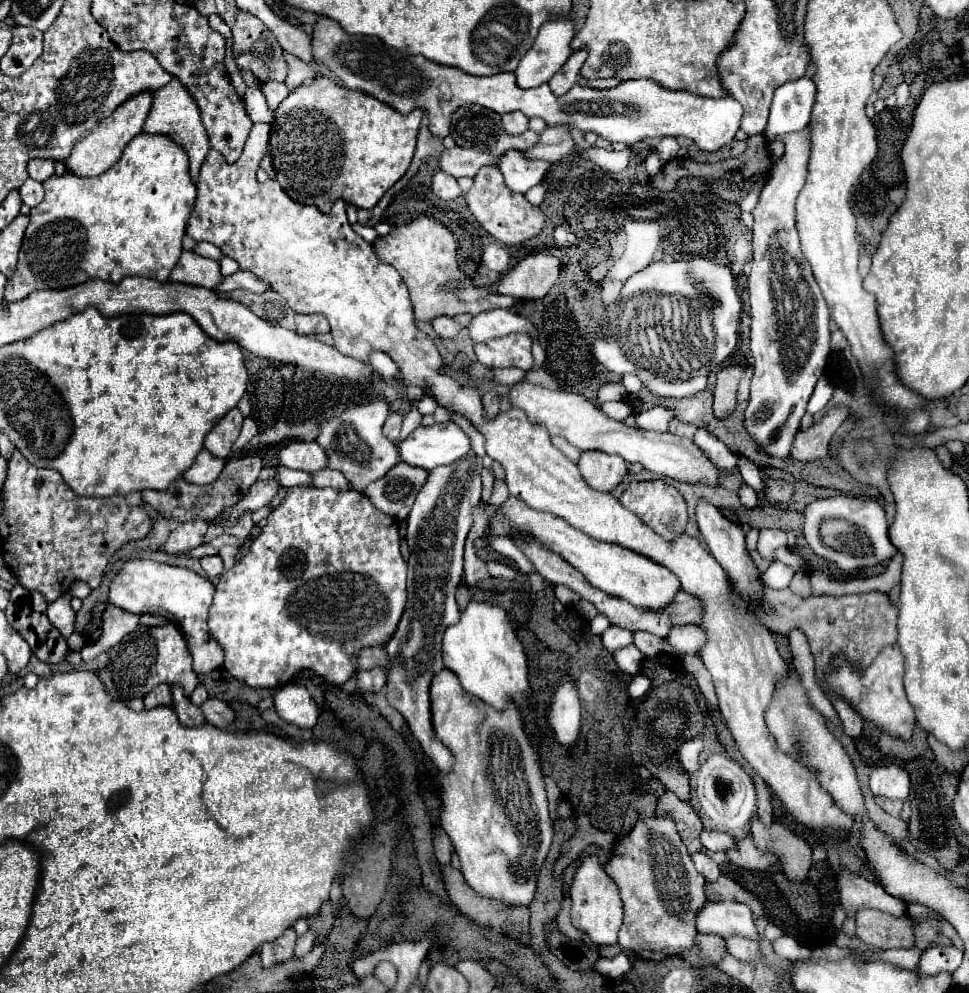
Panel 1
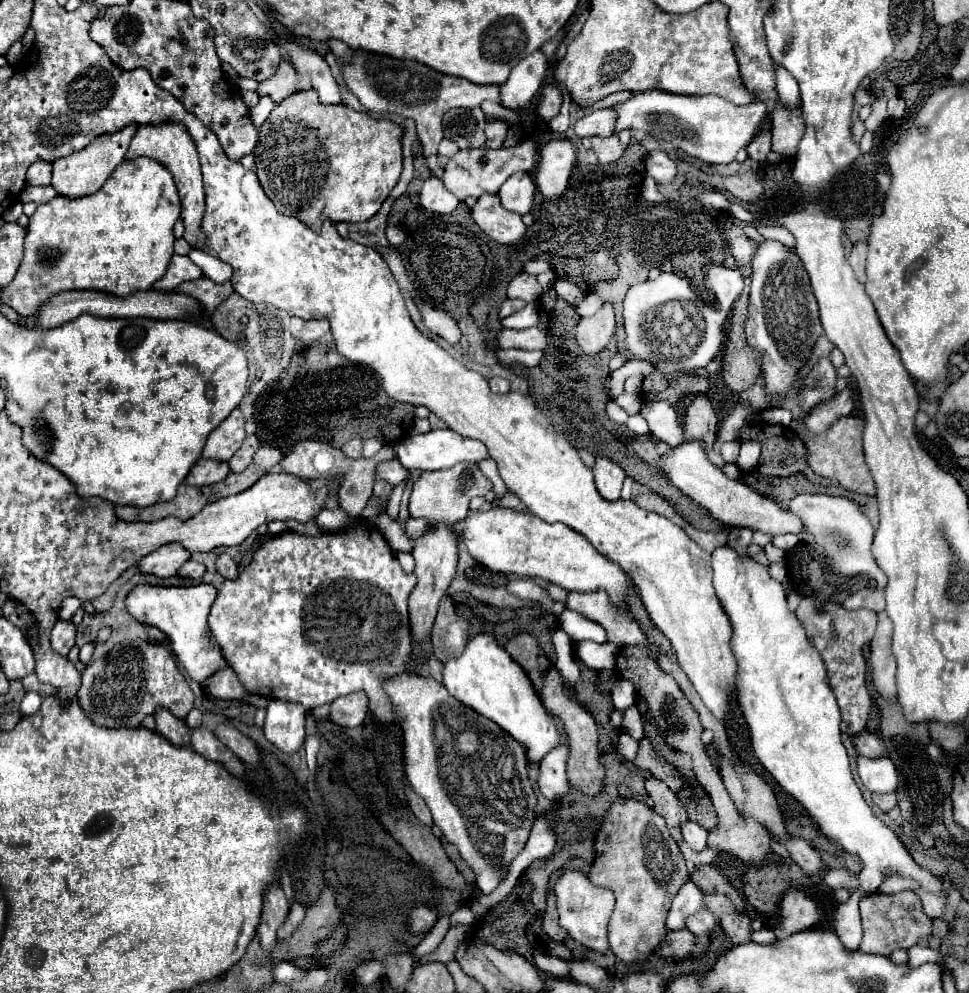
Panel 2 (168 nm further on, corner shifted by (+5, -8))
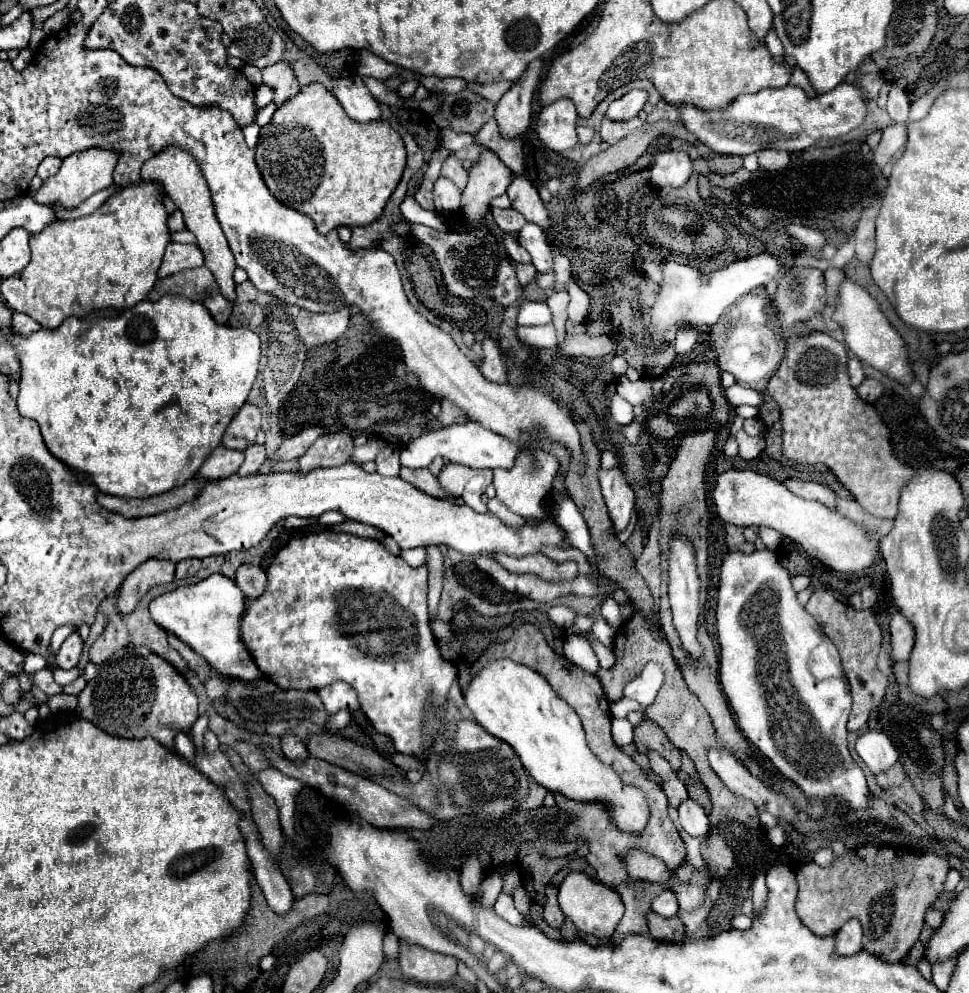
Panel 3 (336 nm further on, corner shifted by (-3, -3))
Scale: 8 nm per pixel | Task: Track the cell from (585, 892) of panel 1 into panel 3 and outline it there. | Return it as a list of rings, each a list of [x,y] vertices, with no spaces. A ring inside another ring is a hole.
[[[570,873],[570,875],[564,877],[564,881],[558,887],[558,903],[560,903],[562,913],[580,931],[590,933],[590,935],[596,935],[600,939],[610,939],[612,933],[616,931],[618,921],[624,915],[624,903],[620,899],[620,895],[614,889],[610,889],[610,887],[606,887],[602,883],[592,881],[584,873]]]

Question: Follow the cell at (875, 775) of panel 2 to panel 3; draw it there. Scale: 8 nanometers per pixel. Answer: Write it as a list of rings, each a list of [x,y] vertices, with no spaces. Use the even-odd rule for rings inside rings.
[[[864,731],[856,741],[856,753],[872,773],[886,771],[898,761],[896,747],[882,731]]]

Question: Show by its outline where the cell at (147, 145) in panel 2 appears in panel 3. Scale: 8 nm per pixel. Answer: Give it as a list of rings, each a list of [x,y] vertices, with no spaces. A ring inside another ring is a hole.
[[[166,147],[158,155],[154,155],[150,161],[146,161],[146,165],[142,167],[142,179],[144,181],[152,181],[152,183],[160,183],[164,193],[182,211],[186,229],[196,237],[200,251],[204,253],[204,265],[216,277],[216,283],[220,285],[220,293],[224,293],[224,297],[228,297],[234,303],[236,291],[234,291],[232,273],[236,269],[236,263],[234,263],[232,251],[228,249],[226,237],[224,237],[224,233],[222,233],[222,229],[220,229],[220,225],[218,225],[218,221],[214,217],[210,189],[208,189],[208,185],[204,181],[204,175],[200,173],[200,167],[192,159],[192,155],[186,153],[184,149],[178,149],[178,147]]]

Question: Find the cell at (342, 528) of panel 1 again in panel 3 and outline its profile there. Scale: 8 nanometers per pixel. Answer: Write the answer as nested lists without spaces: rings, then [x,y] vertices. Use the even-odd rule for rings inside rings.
[[[322,531],[322,533],[314,533],[314,535],[304,535],[304,537],[296,537],[292,539],[284,549],[280,549],[272,561],[272,565],[266,569],[268,575],[268,589],[262,597],[258,597],[256,601],[248,599],[246,603],[246,613],[240,625],[242,631],[242,639],[248,647],[248,651],[252,653],[258,669],[262,671],[262,675],[276,683],[280,689],[302,689],[302,691],[316,691],[322,689],[334,681],[346,681],[352,689],[356,689],[358,701],[360,701],[360,709],[366,713],[366,717],[372,721],[374,729],[388,735],[396,747],[398,753],[404,755],[414,755],[420,759],[428,759],[428,749],[436,743],[446,739],[446,707],[448,707],[448,689],[450,685],[456,681],[458,677],[458,669],[454,663],[446,661],[438,649],[436,639],[432,637],[430,631],[430,623],[428,623],[428,605],[426,605],[426,593],[428,593],[428,569],[420,567],[420,569],[412,569],[406,561],[402,561],[400,557],[390,555],[380,541],[372,541],[372,539],[362,539],[350,533],[334,533],[334,531]],[[426,713],[432,713],[438,717],[440,721],[440,729],[438,731],[430,731],[426,727]]]

